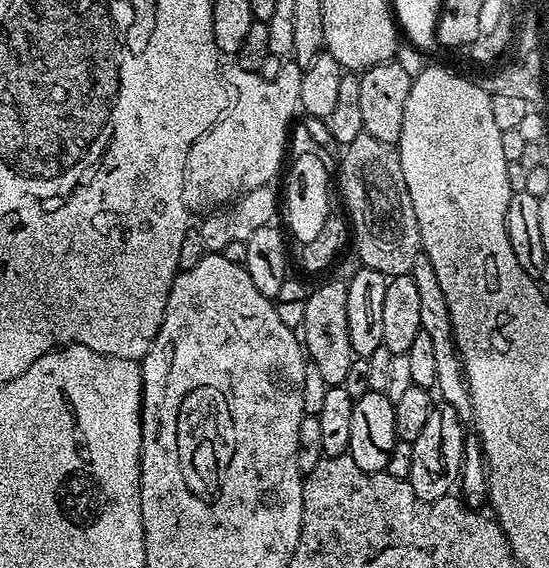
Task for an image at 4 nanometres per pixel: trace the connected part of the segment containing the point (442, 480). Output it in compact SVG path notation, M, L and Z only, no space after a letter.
M441 401L435 402L432 413L428 413L424 430L412 443L412 469L408 480L412 493L420 501L431 503L443 499L445 495L455 490L468 446L466 435L462 432L462 423L464 423L463 416L458 415L456 409L452 409L452 405Z

